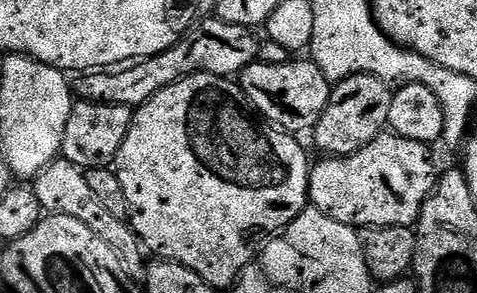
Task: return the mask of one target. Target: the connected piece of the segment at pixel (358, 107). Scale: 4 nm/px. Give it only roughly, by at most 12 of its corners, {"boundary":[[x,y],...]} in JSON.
{"boundary":[[354,74],[334,83],[313,137],[344,158],[384,133],[392,87]]}

